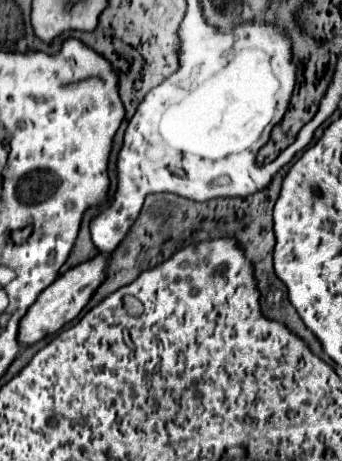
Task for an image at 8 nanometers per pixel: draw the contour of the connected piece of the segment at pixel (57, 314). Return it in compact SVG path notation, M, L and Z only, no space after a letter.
M104 254L70 268L68 272L64 272L62 276L56 278L56 282L52 282L40 296L38 300L32 304L32 308L28 308L28 312L24 314L24 318L20 320L20 328L18 328L18 344L20 346L32 346L38 340L46 338L48 334L56 334L66 322L74 320L80 310L88 304L90 296L96 292L96 288L104 282L106 278L106 264L108 258Z

